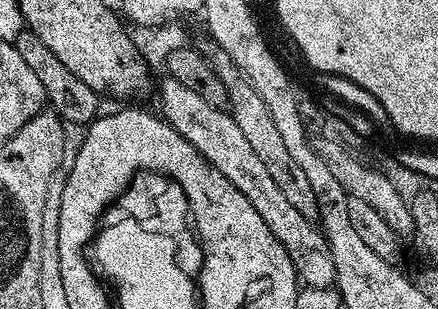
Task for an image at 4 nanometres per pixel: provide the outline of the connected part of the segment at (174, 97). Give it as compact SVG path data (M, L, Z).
M171 75L163 78L159 86L160 115L175 131L180 132L185 140L193 144L239 192L244 193L249 204L260 213L270 231L286 248L289 258L293 260L298 279L308 288L332 287L336 268L322 229L312 219L298 212L282 194L281 188L270 177L270 171L267 171L262 159L258 158L258 153L254 151L246 135L243 135L230 111L210 104Z

